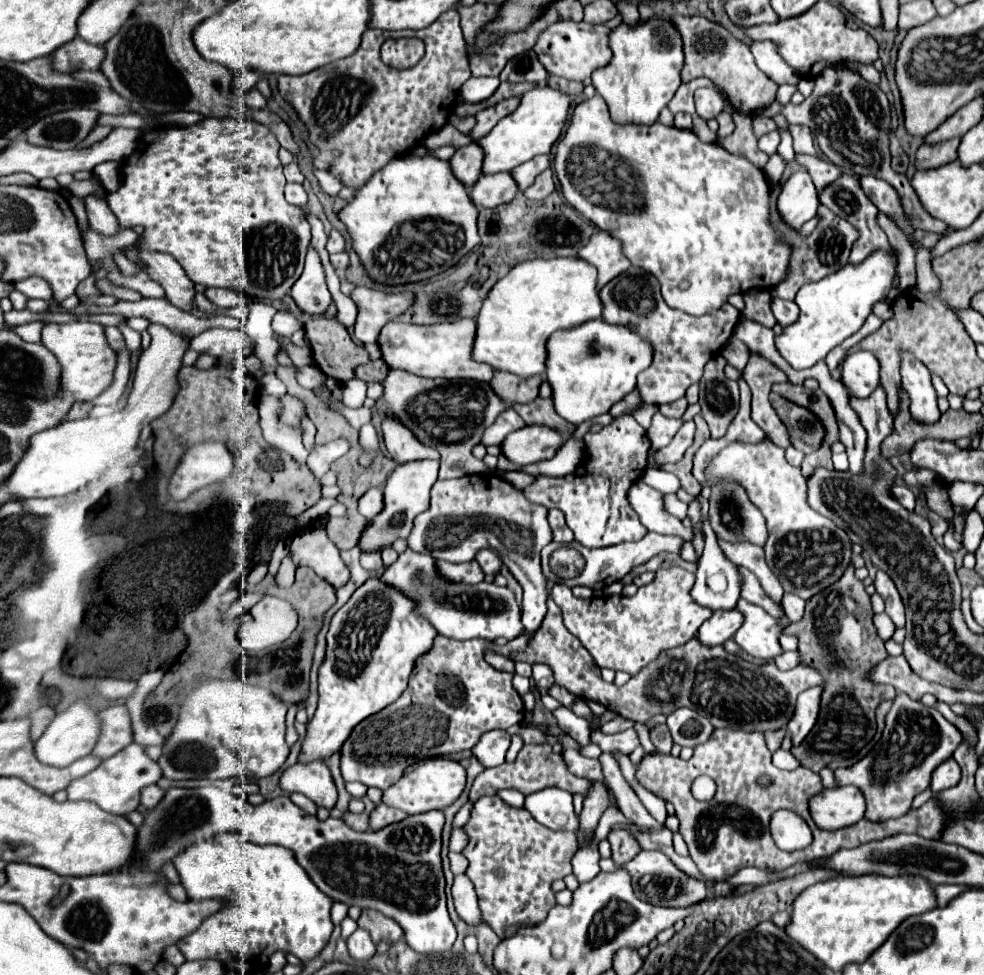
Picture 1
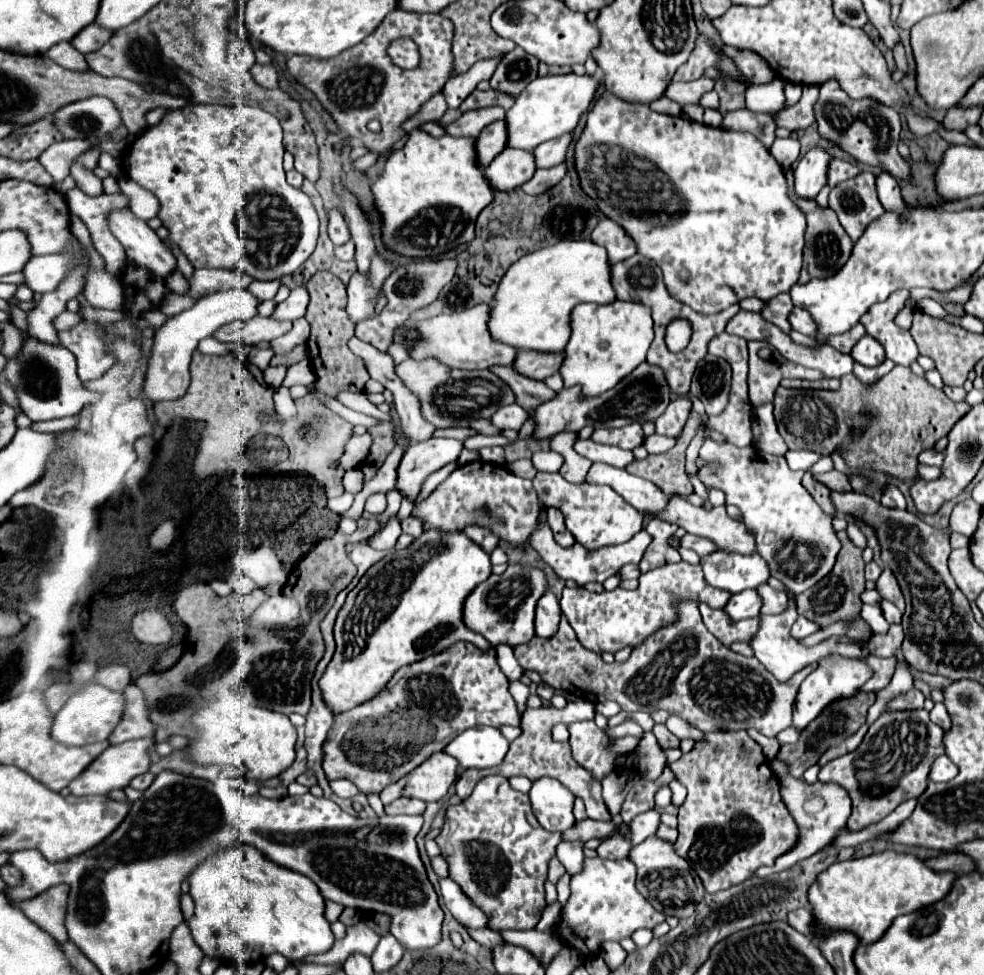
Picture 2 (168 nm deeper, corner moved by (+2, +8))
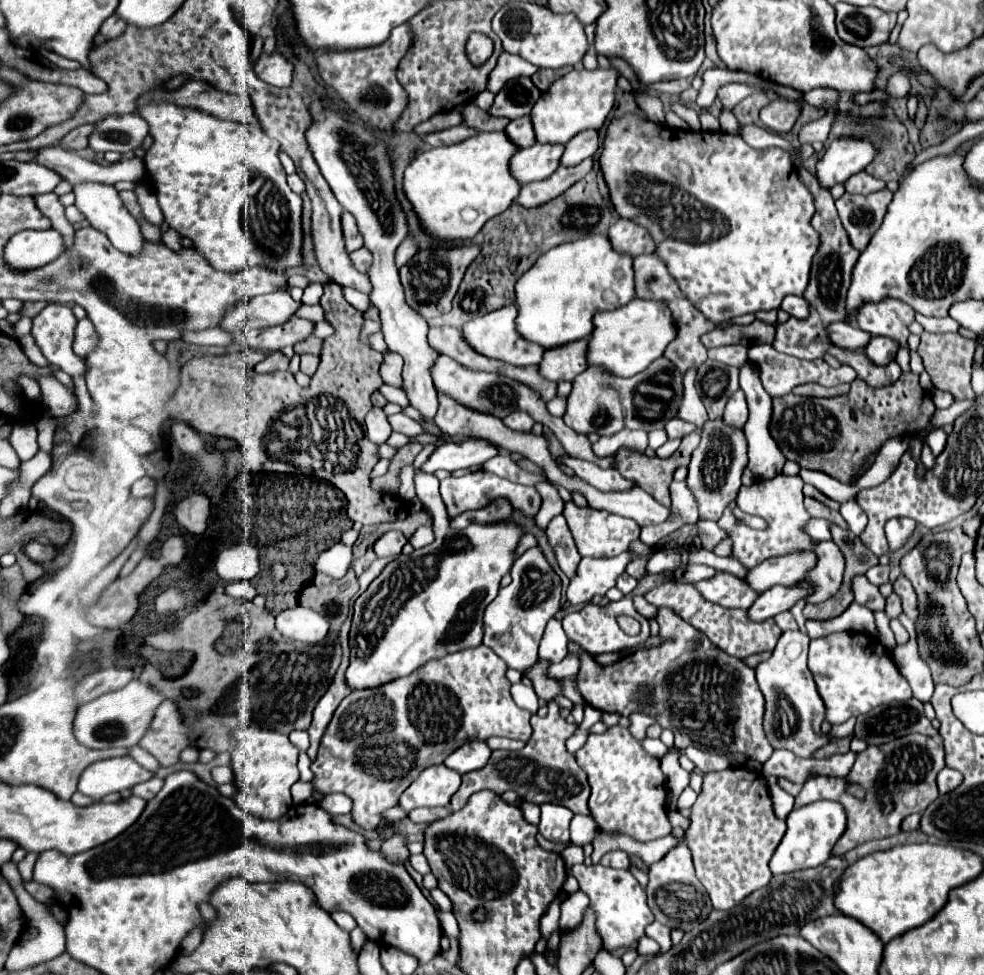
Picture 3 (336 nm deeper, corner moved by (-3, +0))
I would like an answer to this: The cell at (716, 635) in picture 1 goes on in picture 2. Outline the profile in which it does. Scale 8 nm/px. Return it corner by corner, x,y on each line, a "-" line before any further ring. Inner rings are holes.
744,590
730,598
730,604
726,604
724,612
730,614
730,620
744,620
744,618
758,616
760,606
762,606
762,600
756,594
756,590

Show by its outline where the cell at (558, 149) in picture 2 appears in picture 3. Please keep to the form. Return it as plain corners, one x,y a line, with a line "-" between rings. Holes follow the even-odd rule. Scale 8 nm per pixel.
583,130
565,144
561,158
563,166
575,166
585,158
591,158
599,150
599,130

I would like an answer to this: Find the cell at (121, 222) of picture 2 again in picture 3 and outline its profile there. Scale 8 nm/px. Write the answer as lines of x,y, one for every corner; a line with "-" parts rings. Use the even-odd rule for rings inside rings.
75,184
73,186
73,194
75,194
75,206
79,208
79,212
89,220
89,224
97,230
101,230
103,234
107,234
107,238
111,240
111,244
125,252
125,254
139,254
143,248
143,236
141,236
141,228
139,222
129,214
129,210
123,206
119,192
109,186
109,184

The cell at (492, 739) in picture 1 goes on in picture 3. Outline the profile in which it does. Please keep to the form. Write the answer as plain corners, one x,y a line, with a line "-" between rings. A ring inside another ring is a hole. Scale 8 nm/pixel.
471,740
463,744
459,750
455,750
451,756
447,756
445,766
459,774
467,774
467,772
483,768
489,756
491,756
491,750
483,740

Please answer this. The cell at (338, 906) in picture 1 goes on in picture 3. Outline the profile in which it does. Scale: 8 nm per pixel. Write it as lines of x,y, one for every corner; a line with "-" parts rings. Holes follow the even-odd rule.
334,912
332,913
331,917
340,927
342,927
346,931
351,931
357,926
354,918
346,912

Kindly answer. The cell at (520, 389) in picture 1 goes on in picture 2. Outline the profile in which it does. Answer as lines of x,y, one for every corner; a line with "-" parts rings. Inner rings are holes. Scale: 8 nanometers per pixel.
518,352
514,358
514,370
522,372
522,376
530,376
532,380
546,380
556,374
562,364
562,354
542,354
542,352

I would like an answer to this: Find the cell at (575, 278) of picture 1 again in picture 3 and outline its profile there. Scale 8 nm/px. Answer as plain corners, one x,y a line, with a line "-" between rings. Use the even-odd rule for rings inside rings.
587,236
559,244
539,260
515,284
519,334
543,348
555,348
581,340
593,332
593,316
601,310
615,310
635,298
633,258
613,250
607,236

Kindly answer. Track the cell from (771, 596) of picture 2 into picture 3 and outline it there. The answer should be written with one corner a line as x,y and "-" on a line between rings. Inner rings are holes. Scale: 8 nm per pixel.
781,612
779,616
775,616
775,622
779,624
781,630
797,630
797,622
791,616
791,612

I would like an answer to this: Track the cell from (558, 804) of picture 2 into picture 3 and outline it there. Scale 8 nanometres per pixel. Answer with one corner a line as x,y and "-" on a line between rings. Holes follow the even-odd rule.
543,804
539,832
553,844
567,844
571,818
573,818
571,810
563,808
559,804

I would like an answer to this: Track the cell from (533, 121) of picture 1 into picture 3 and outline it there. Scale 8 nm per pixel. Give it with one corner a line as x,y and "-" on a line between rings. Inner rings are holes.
615,68
571,70
565,76
557,78
551,84
551,88
541,94
541,98
531,110
537,142
549,142
549,144
563,142
565,144
577,132
583,132
587,128
601,128
615,104
617,80
619,80
619,70

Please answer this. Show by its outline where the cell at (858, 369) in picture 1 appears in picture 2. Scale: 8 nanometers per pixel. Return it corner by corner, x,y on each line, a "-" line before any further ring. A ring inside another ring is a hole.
872,336
860,338
860,340
854,344
850,356
852,356
854,362
858,362
858,364
862,364
862,366
866,366
866,368
874,368
874,366
882,364
882,360
886,358
886,356
884,356
884,348
882,348
880,342
874,340

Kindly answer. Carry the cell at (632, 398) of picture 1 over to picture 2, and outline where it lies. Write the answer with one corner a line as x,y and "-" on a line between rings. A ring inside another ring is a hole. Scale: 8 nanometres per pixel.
642,362
626,380
622,380
618,386
614,386
610,392
604,392
602,396
596,398
580,398
578,388
562,390
556,394
554,400
540,404
534,414
534,432
532,438
536,442
552,440
560,432
580,432
584,426
594,426
594,428
614,428
614,426
626,426
632,422
648,422
654,420
658,414
666,410
670,404
670,388
666,384
666,378
660,368
650,366

